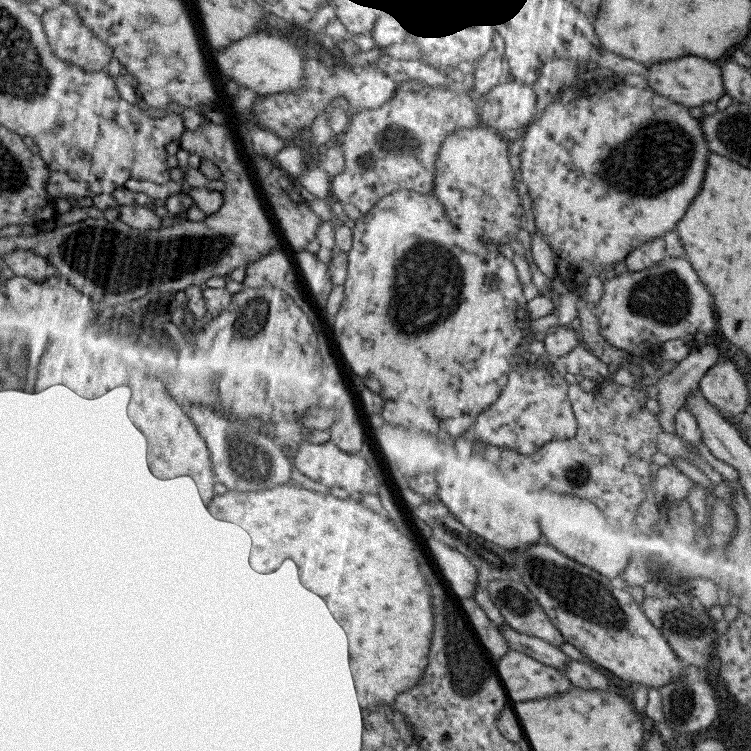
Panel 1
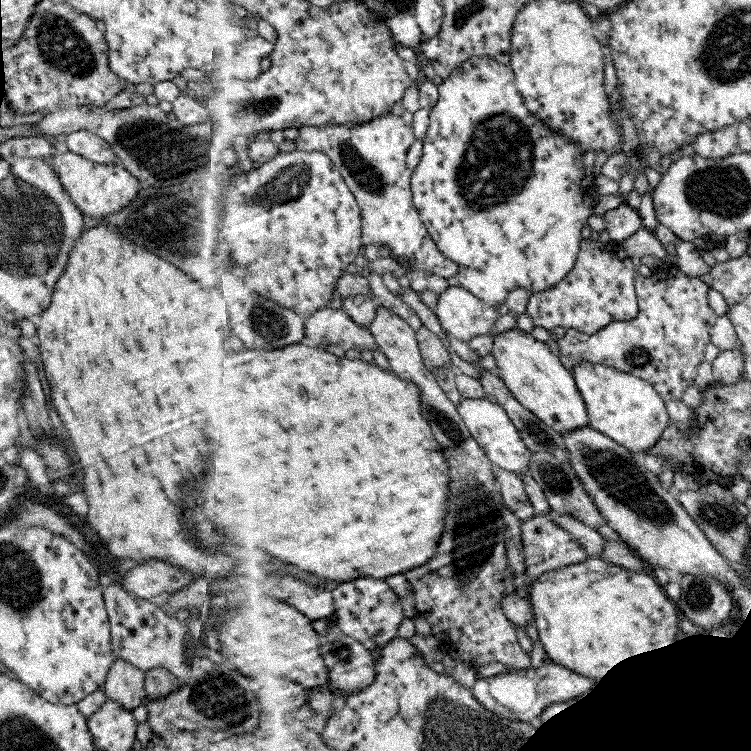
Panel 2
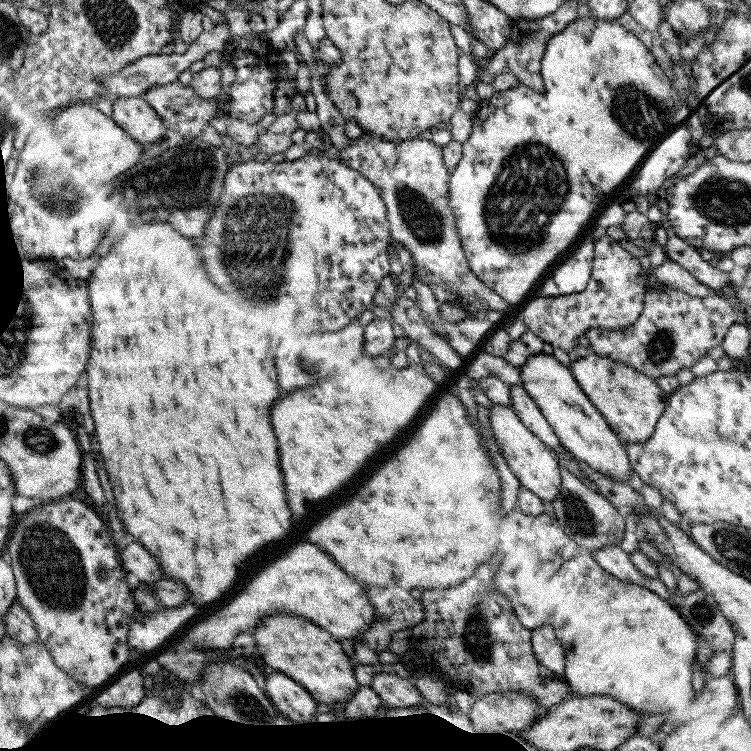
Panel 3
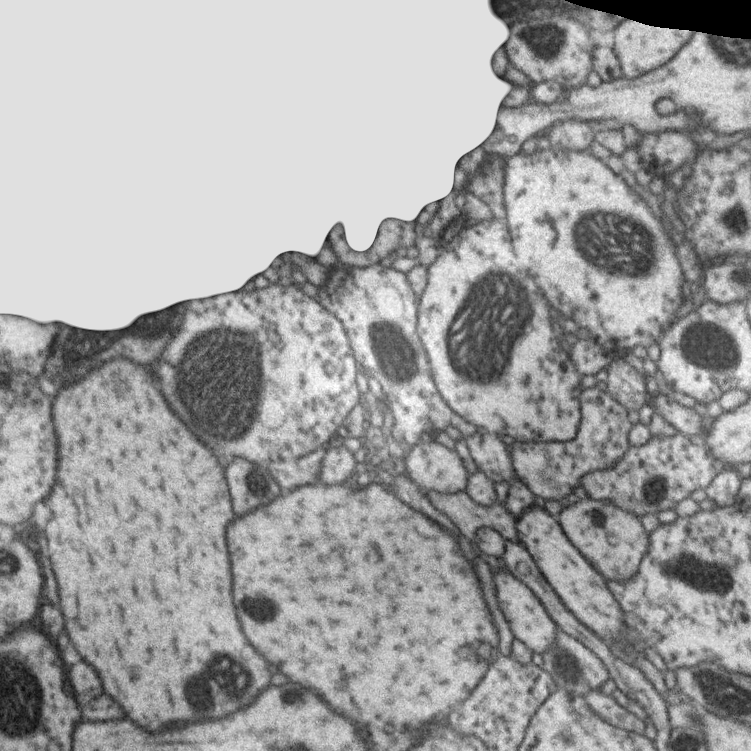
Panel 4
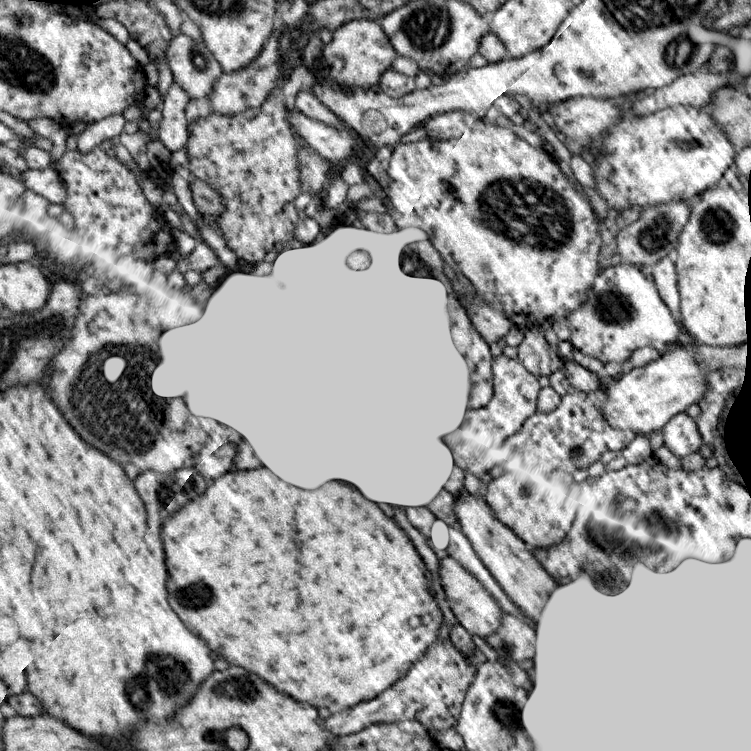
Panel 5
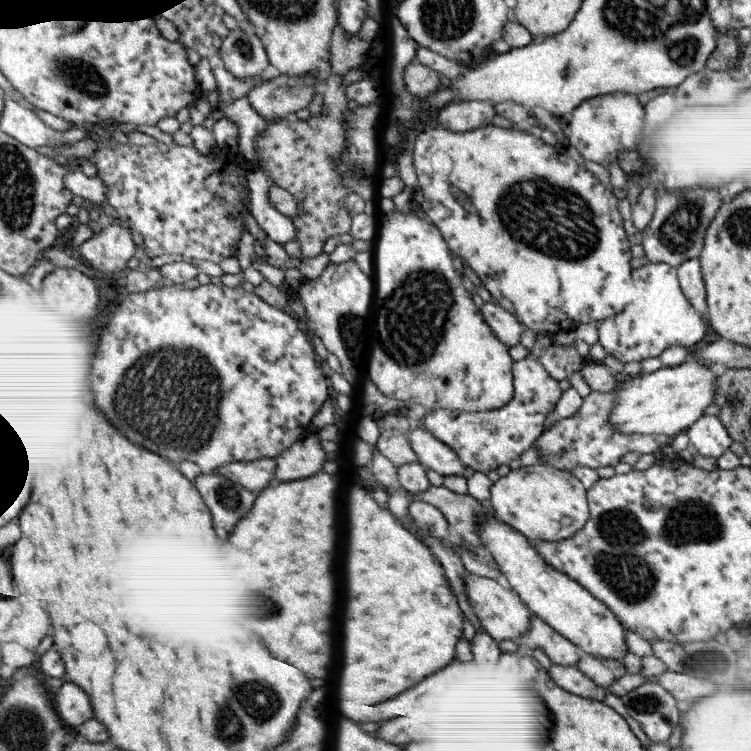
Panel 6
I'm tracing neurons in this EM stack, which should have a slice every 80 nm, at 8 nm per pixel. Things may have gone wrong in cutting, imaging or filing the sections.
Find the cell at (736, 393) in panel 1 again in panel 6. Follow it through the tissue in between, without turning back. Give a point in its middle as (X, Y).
(706, 437)

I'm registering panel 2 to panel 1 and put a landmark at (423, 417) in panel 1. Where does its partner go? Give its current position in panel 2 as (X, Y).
(494, 282)

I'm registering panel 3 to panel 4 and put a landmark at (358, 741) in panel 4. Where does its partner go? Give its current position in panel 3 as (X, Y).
(381, 604)

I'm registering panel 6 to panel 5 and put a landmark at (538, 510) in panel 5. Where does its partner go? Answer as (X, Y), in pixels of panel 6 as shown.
(550, 508)

